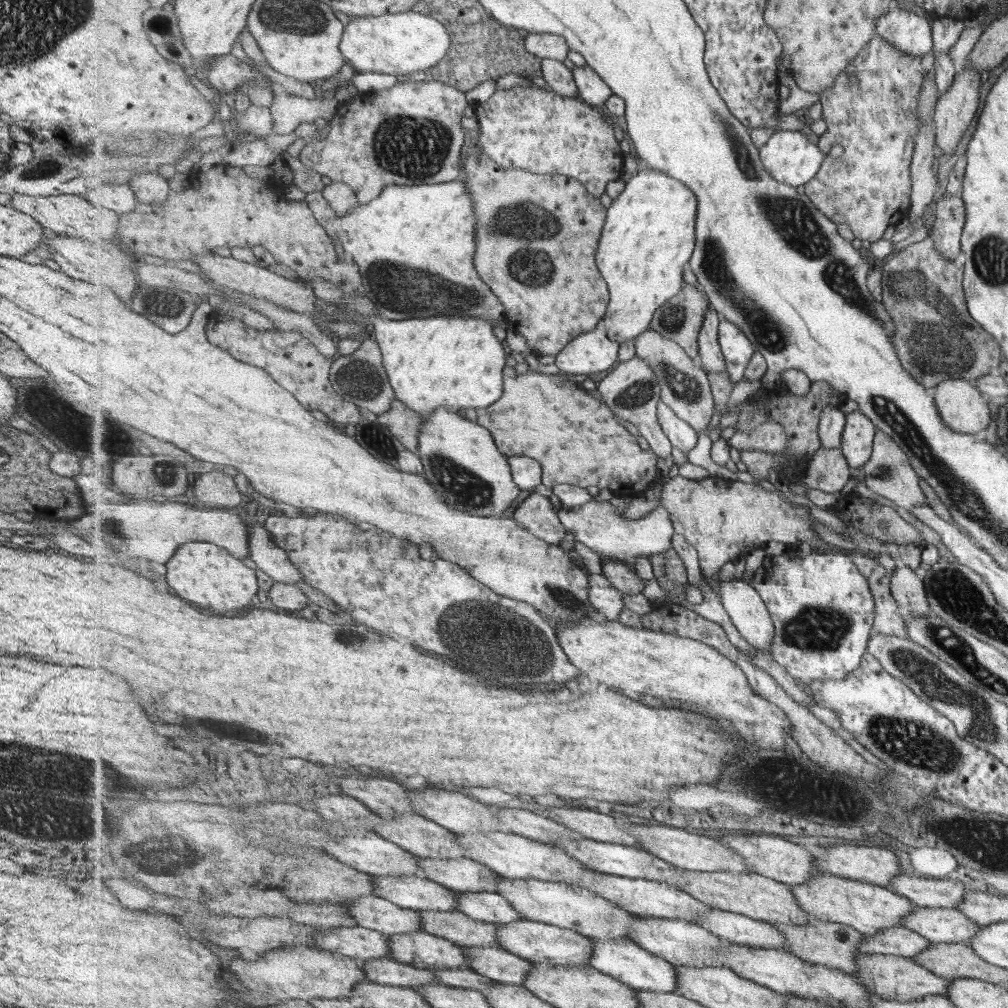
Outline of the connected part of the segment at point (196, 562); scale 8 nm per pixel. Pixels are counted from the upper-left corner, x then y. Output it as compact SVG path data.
M195 541L185 543L177 556L169 562L167 582L177 590L177 594L189 602L201 604L207 610L214 612L229 612L241 610L257 600L259 582L253 568L245 566L241 559L236 558L230 551L221 545L209 541Z

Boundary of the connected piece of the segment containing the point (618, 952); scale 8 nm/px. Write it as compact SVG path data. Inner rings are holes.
M592 938L594 951L590 964L594 969L600 970L617 980L632 986L636 990L653 990L655 992L675 993L678 990L678 972L676 966L663 957L641 948L633 940L611 938Z

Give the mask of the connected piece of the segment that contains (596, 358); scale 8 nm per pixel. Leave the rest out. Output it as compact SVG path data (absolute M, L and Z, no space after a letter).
M647 168L633 174L625 183L624 190L612 201L600 238L596 263L610 288L610 303L604 319L594 331L573 339L555 360L556 366L565 374L582 379L586 375L609 370L619 361L621 343L649 330L659 310L669 299L677 296L684 287L685 264L695 250L695 224L697 224L698 198L692 188L682 180L664 172Z

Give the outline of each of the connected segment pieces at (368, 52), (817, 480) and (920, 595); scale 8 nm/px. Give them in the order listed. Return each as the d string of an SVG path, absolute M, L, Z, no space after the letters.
M411 10L387 13L382 17L351 17L340 47L355 72L379 72L415 78L439 66L451 53L452 43L451 30L442 21L428 13Z
M821 447L808 462L802 481L810 488L835 494L849 484L853 471L842 448Z
M896 567L891 580L892 596L900 606L902 616L914 619L915 616L927 616L931 612L923 574L911 568Z

